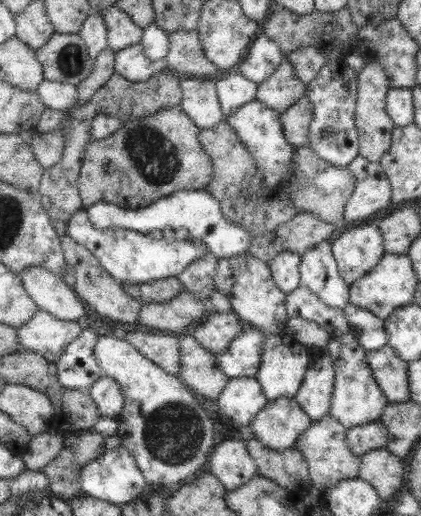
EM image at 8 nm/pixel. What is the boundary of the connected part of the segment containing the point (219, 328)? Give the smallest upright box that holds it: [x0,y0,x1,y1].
[189,313,242,356]

